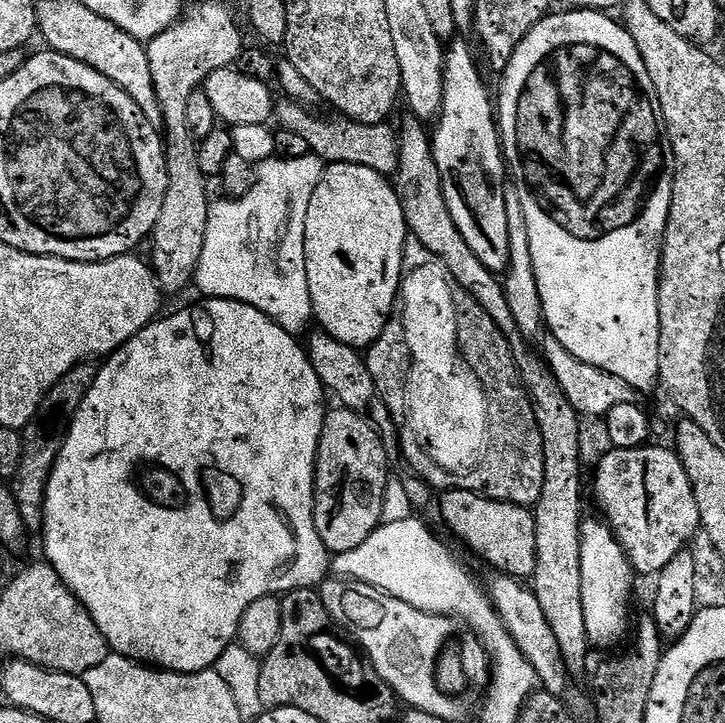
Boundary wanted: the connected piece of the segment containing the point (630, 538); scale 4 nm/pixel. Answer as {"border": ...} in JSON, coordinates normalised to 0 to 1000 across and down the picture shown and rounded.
{"border":[[[899,618],[844,620],[822,647],[822,692],[833,707],[832,718],[839,730],[844,729],[843,740],[855,748],[873,787],[883,797],[909,794],[932,766],[950,757],[949,746],[967,734],[963,694],[957,694],[957,678],[938,632],[926,618]]]}

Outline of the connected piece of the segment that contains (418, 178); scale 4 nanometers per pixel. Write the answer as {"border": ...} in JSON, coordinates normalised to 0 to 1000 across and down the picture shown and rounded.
{"border":[[[563,163],[563,167],[549,177],[552,201],[549,230],[543,239],[543,259],[564,322],[596,353],[592,355],[610,362],[619,383],[630,394],[641,397],[651,405],[679,443],[699,444],[702,432],[695,414],[694,391],[687,385],[684,389],[686,378],[680,372],[665,368],[665,362],[659,362],[654,346],[648,346],[648,339],[643,336],[643,329],[637,329],[632,313],[626,313],[626,302],[621,302],[621,290],[615,290],[615,274],[610,268],[610,246],[596,217],[596,195],[588,177],[585,183],[585,177],[586,173],[572,163]]]}

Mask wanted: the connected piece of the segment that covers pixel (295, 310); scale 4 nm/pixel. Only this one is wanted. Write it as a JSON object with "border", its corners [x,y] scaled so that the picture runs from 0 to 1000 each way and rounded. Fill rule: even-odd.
{"border":[[[423,213],[425,216],[408,216],[404,221],[385,221],[377,219],[368,223],[367,234],[370,239],[366,241],[360,249],[354,248],[342,261],[339,270],[331,275],[305,274],[299,282],[294,281],[286,289],[286,304],[280,318],[280,332],[277,335],[277,357],[270,368],[270,378],[268,383],[269,397],[273,396],[283,405],[280,407],[287,412],[297,412],[301,415],[328,415],[332,420],[343,420],[346,426],[354,426],[356,430],[367,433],[368,437],[377,440],[388,440],[393,437],[397,443],[410,443],[411,447],[419,448],[423,443],[432,441],[430,419],[428,418],[428,401],[422,390],[422,368],[419,367],[419,308],[422,307],[422,290],[425,289],[425,274],[428,261],[437,254],[441,248],[447,245],[447,235],[450,231],[448,223],[443,221],[434,213]],[[346,360],[354,360],[359,365],[381,365],[381,376],[375,376],[368,382],[364,376],[326,376],[331,371],[331,364],[342,365]]]}

